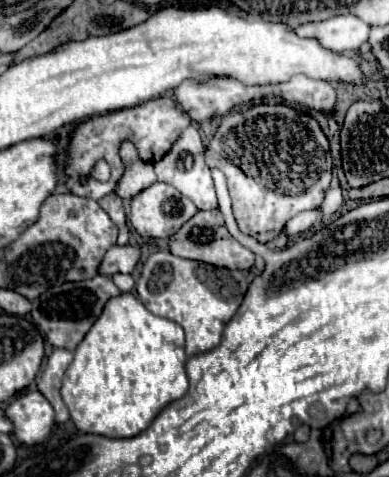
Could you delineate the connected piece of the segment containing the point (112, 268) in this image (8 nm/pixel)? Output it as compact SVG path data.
M115 245L105 253L99 273L109 275L109 277L115 275L115 273L133 273L139 259L141 259L139 247L133 247L133 245L119 247L119 245Z

